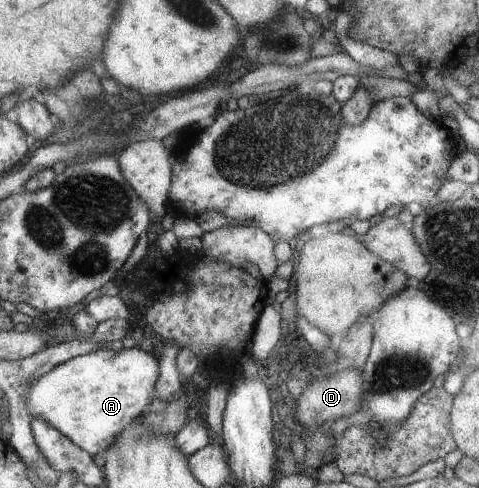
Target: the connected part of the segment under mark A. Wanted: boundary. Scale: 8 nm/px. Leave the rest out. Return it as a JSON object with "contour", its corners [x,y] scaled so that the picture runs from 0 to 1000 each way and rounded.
{"contour":[[[288,709],[248,719],[190,719],[136,740],[67,781],[54,805],[56,828],[69,859],[94,859],[196,936],[315,838],[324,820],[317,799],[332,768],[330,736]]]}

